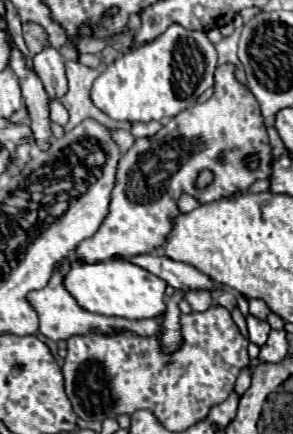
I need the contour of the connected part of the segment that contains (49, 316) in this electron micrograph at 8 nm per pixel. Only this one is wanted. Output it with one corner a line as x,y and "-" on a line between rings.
67,267
57,269
45,289
29,293
29,301
35,307
35,311
39,313
39,329
41,329
41,333
45,337
49,337
53,341
59,341
59,339
69,339
71,335
89,333
91,329
97,329
101,333
113,333
117,329
129,329
129,331
133,331
137,335
155,335
161,329
163,315
159,315
159,319
137,319
137,321
131,321
131,319
111,319
107,315
95,315
95,313
89,313
89,311
83,311
77,305
77,301
63,287
65,273
67,273

